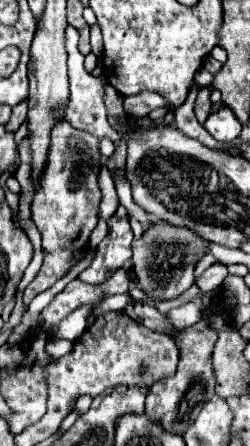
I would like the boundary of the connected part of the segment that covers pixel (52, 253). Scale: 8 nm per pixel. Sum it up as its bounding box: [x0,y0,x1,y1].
[24,120,102,306]

